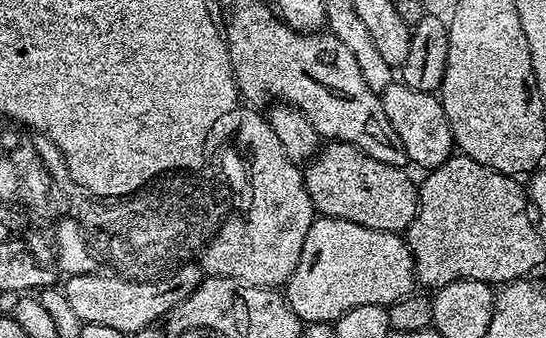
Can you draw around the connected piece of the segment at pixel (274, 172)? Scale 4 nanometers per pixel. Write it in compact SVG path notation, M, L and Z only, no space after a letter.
M267 130L267 150L261 148L261 156L265 152L265 162L259 158L257 164L257 178L255 178L255 202L253 202L250 219L247 220L247 228L243 230L245 236L227 236L227 232L221 234L221 238L213 244L207 256L207 265L212 272L221 272L221 277L230 277L232 280L243 284L255 285L257 288L280 289L288 284L295 266L299 262L299 254L303 250L303 238L307 238L307 230L311 230L315 219L315 209L311 198L305 189L305 178L298 161L287 158L283 151L275 130Z

